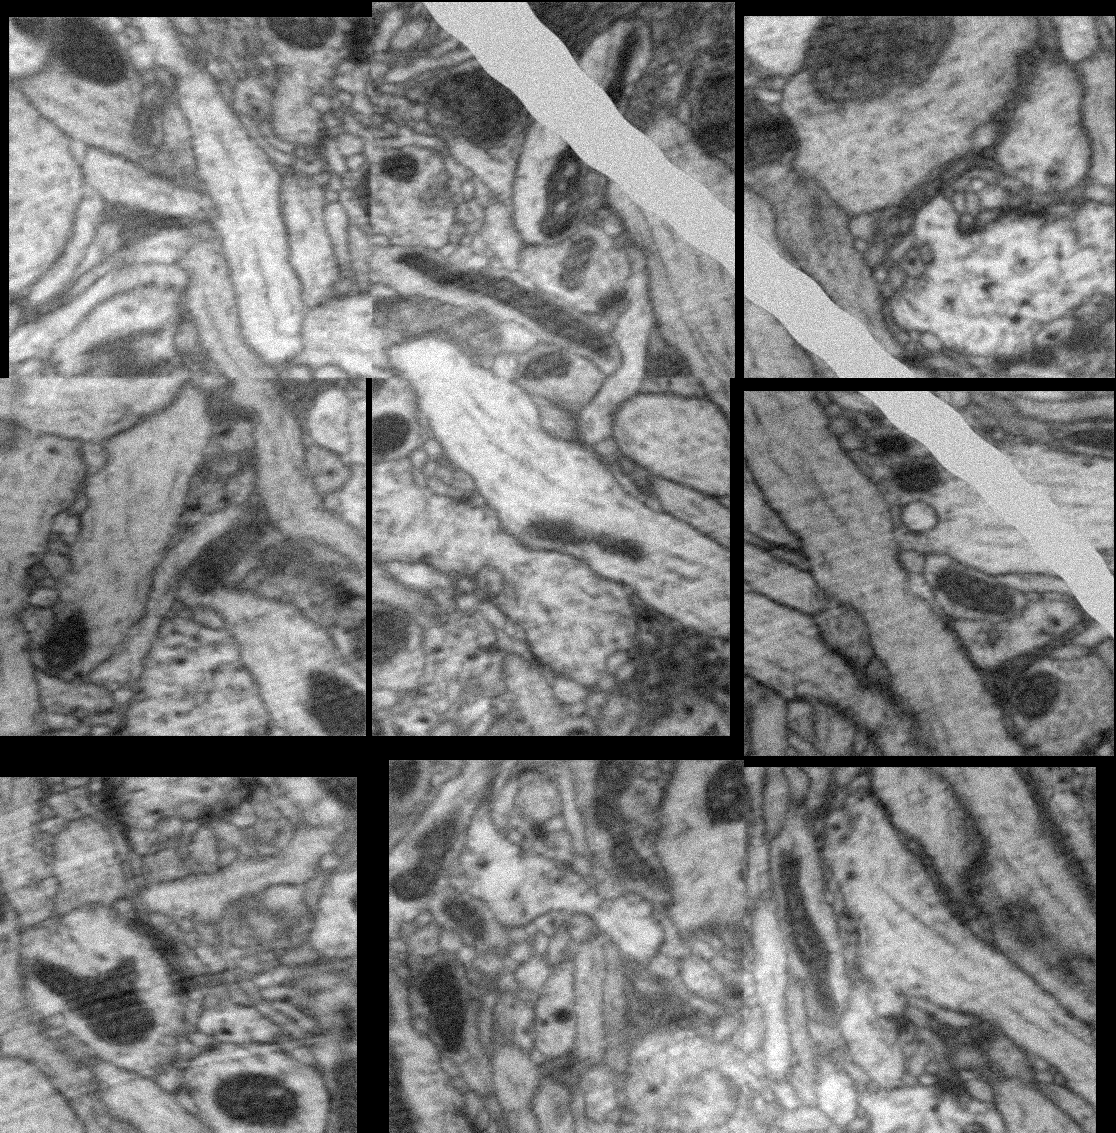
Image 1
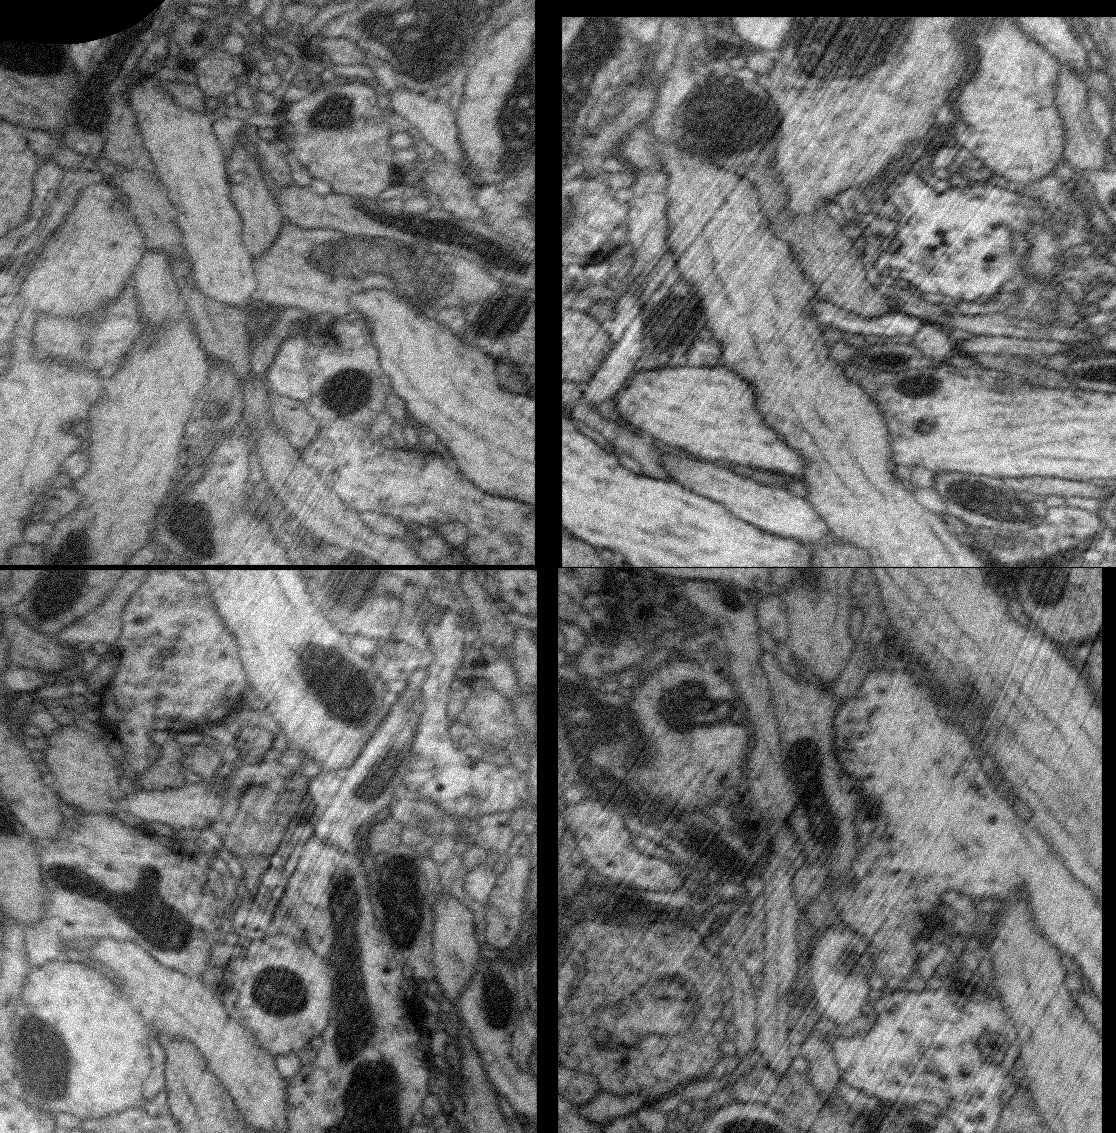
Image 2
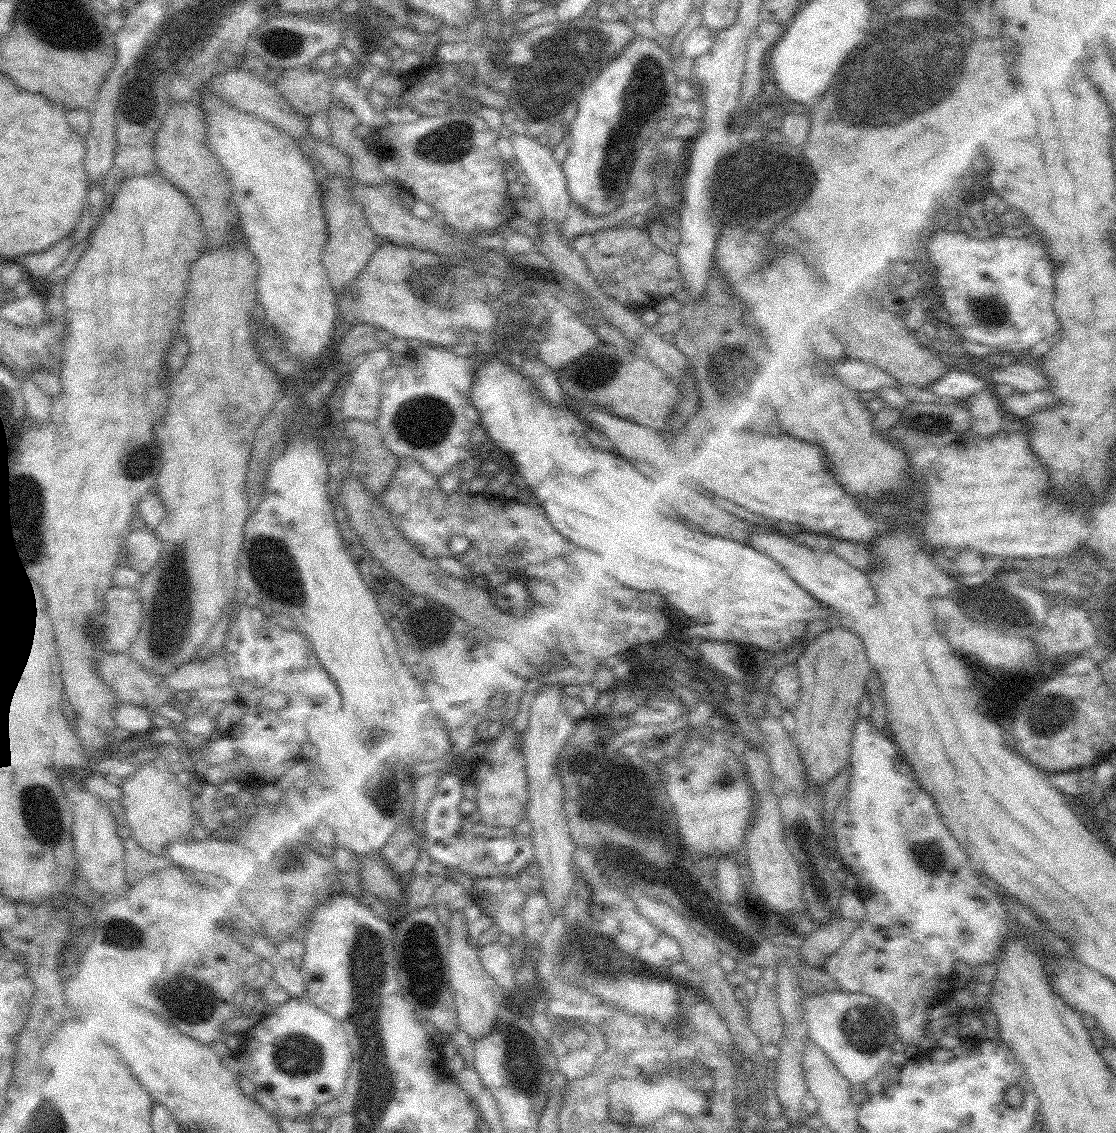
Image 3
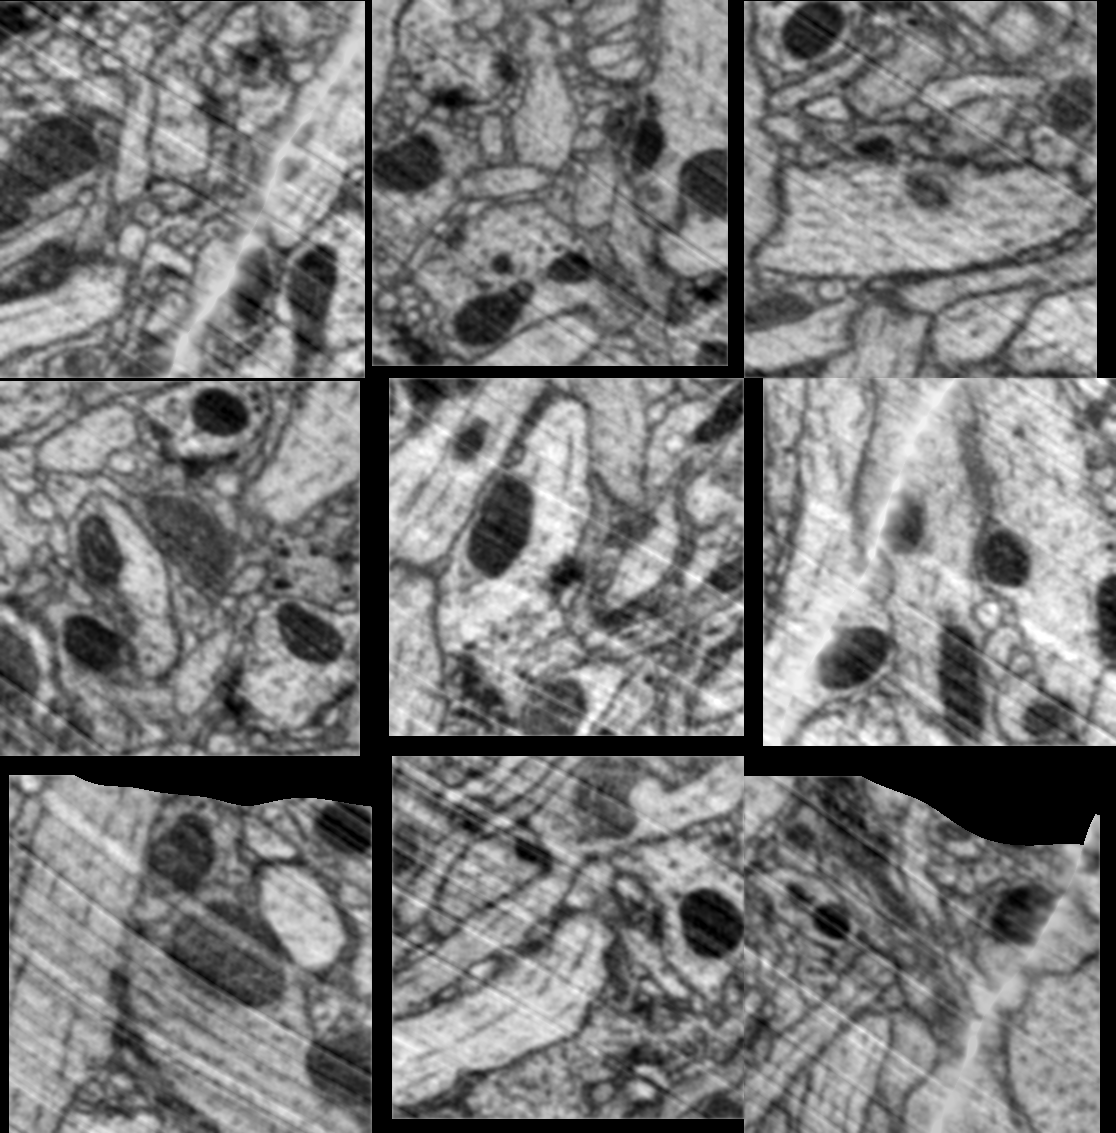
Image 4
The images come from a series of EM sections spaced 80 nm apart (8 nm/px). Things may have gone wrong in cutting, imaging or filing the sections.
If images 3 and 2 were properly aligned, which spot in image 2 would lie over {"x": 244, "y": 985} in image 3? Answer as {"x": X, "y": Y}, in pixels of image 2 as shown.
{"x": 220, "y": 915}

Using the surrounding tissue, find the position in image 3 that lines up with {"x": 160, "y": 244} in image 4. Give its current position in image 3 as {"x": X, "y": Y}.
{"x": 508, "y": 901}

